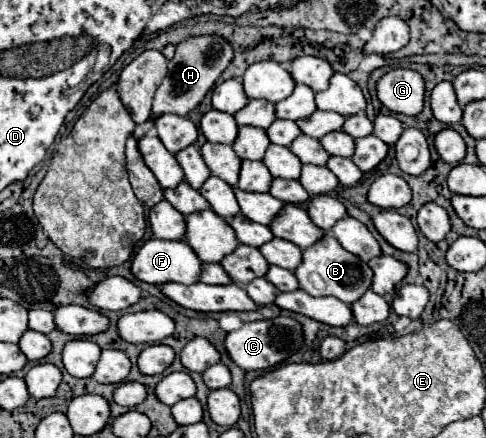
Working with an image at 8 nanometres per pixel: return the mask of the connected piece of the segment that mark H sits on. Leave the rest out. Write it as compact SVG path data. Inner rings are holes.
M214 34L190 36L190 38L182 40L176 46L174 58L168 60L168 74L156 90L152 114L160 116L166 112L172 112L178 116L186 116L190 110L194 110L202 102L206 92L214 86L214 82L220 78L220 74L232 62L232 56L234 56L232 44L220 36L214 36Z

